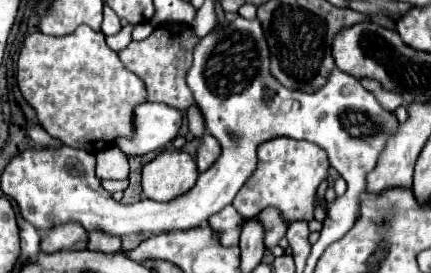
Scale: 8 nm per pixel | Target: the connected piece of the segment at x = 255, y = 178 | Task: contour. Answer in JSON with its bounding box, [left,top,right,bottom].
[233,137,331,223]

